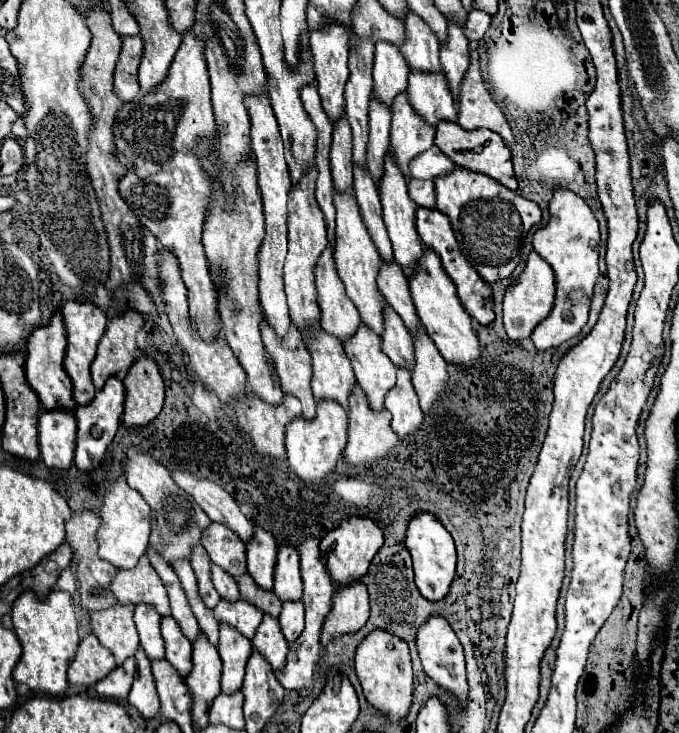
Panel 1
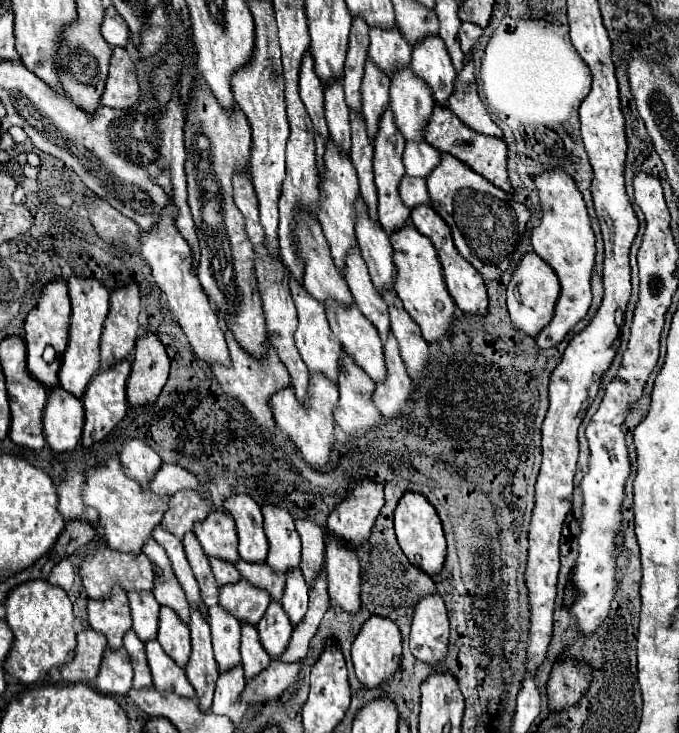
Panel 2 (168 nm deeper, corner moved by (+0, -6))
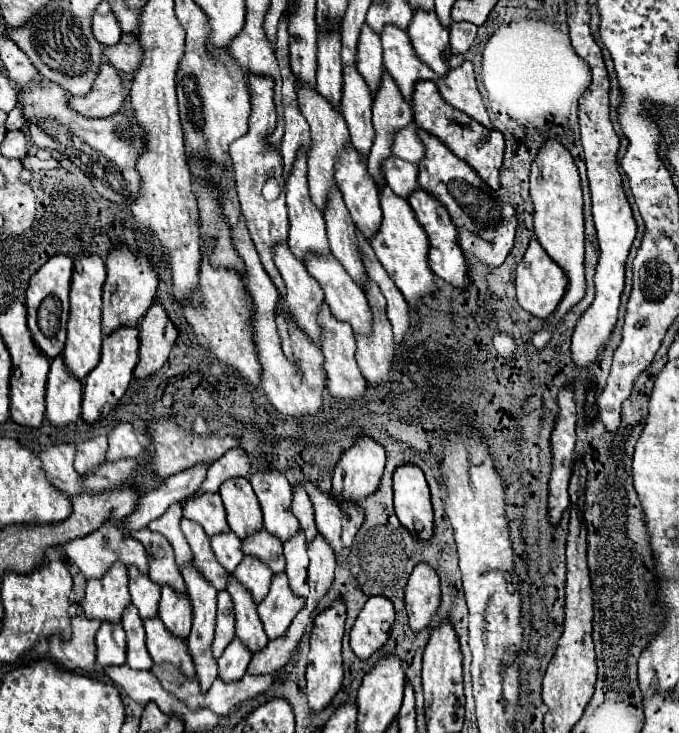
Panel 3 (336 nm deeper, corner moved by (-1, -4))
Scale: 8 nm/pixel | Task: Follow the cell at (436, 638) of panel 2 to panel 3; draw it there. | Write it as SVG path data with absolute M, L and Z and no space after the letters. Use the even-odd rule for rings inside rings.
M427 564L415 566L407 588L405 588L405 608L409 614L409 624L415 634L423 632L433 616L437 614L441 604L441 588L439 578L433 568Z

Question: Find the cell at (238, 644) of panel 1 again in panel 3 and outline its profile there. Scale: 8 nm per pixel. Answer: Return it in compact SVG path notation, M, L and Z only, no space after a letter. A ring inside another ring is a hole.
M227 590L219 592L217 596L217 630L213 640L213 656L219 658L223 650L235 638L235 614L233 614L233 600Z

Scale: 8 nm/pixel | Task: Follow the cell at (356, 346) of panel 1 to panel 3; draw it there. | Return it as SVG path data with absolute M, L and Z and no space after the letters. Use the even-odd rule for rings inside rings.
M331 256L331 258L311 258L311 262L305 262L305 268L321 284L321 288L325 292L325 302L329 304L331 314L337 320L351 324L355 334L369 336L373 332L373 318L371 318L371 308L367 304L367 298L363 294L363 290L343 270L343 266L339 266L339 262L335 262L335 256Z

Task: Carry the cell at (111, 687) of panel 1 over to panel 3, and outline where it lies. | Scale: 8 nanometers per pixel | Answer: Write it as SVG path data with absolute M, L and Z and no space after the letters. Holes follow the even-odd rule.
M103 622L95 640L97 640L97 668L101 676L105 676L105 668L125 664L127 642L121 626L107 626L107 622Z

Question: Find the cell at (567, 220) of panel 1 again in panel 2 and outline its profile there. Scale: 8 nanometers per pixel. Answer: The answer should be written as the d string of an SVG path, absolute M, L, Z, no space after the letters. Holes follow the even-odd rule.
M552 168L548 172L542 172L534 178L538 196L540 196L540 208L542 208L542 222L538 228L532 230L532 246L534 252L552 266L556 272L562 292L556 302L554 318L546 328L540 330L536 336L536 344L540 348L552 348L568 334L568 330L580 322L592 302L590 292L590 276L594 268L594 232L590 228L590 218L586 212L586 204L582 200L582 194L578 192L574 178L566 176L560 168Z

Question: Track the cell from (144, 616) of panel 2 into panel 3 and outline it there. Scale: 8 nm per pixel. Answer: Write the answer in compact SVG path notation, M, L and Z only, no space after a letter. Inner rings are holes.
M133 566L129 570L129 592L131 592L133 604L139 610L141 620L149 620L149 618L155 618L157 616L161 588L155 586L155 582L151 582L149 576L141 574Z

